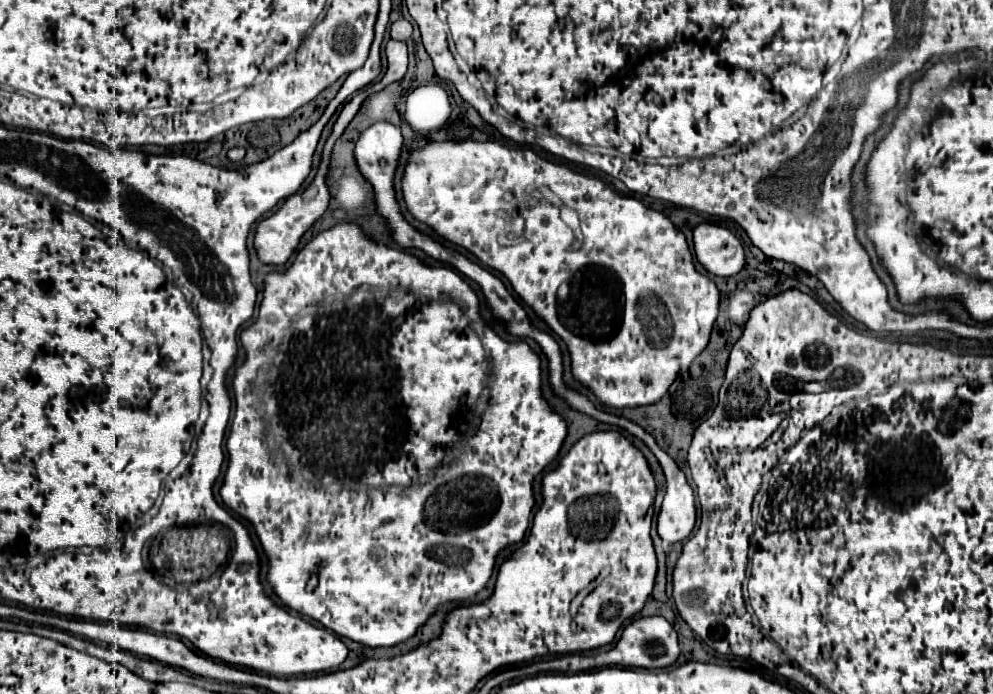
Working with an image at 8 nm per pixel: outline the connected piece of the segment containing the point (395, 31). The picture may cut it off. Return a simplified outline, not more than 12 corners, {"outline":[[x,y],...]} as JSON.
{"outline":[[405,18],[391,24],[393,40],[409,40],[413,26]]}

